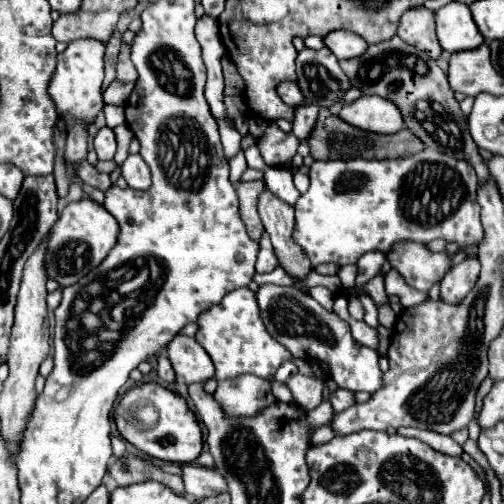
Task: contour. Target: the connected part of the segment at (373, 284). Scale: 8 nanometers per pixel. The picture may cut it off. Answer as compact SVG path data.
M381 272L370 280L363 290L371 296L371 299L376 305L389 304L389 299L384 287L384 276Z

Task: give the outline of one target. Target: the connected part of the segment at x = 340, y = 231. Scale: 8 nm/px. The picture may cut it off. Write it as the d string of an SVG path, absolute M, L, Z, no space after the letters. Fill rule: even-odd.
M431 148L399 160L315 160L309 178L309 190L295 204L295 242L303 246L303 250L309 254L313 268L325 262L335 262L339 266L353 264L365 252L379 250L383 254L389 254L399 242L427 244L437 238L459 244L459 248L465 250L467 256L477 256L479 244L485 238L485 230L479 220L481 208L477 204L475 170L465 160L455 160L453 156L435 152Z

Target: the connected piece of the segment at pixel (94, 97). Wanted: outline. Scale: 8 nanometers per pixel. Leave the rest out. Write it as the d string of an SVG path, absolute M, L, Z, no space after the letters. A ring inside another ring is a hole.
M81 38L73 40L63 54L57 56L57 70L49 84L49 94L57 104L59 116L63 120L77 118L85 122L93 122L97 112L103 108L101 98L101 82L103 82L103 56L105 56L107 42L95 38Z

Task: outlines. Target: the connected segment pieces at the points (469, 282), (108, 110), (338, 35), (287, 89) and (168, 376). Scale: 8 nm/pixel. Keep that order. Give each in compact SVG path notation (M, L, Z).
M465 258L461 264L453 266L451 272L441 280L441 300L445 304L461 304L463 298L473 290L479 278L479 260Z
M106 104L103 108L103 113L106 120L106 126L113 129L119 124L123 124L126 121L125 108L122 106L113 106Z
M335 30L335 32L327 34L323 38L323 42L339 60L363 56L369 48L369 44L359 34L349 32L349 30Z
M283 82L283 84L279 84L277 92L279 92L281 100L285 104L293 106L293 108L297 108L299 104L305 104L305 98L303 98L303 94L301 94L301 90L299 90L299 86L295 82Z
M159 354L159 358L157 358L157 374L165 382L175 382L175 372L165 354Z

